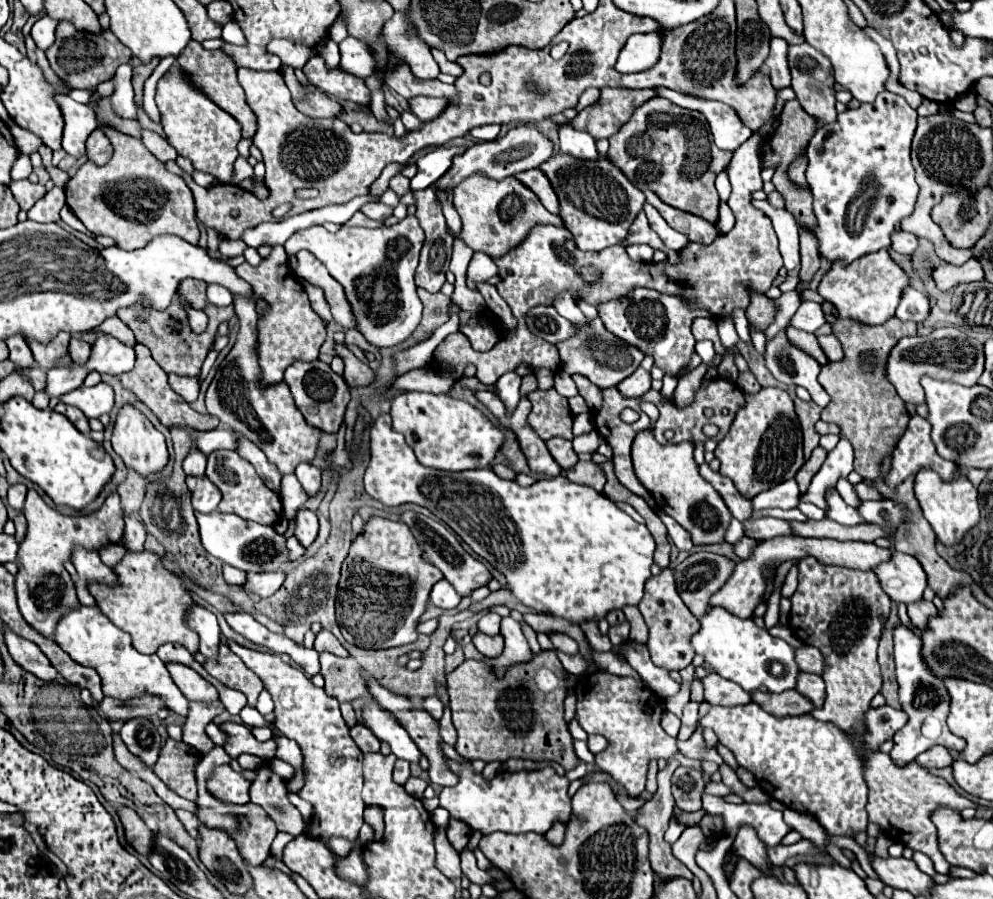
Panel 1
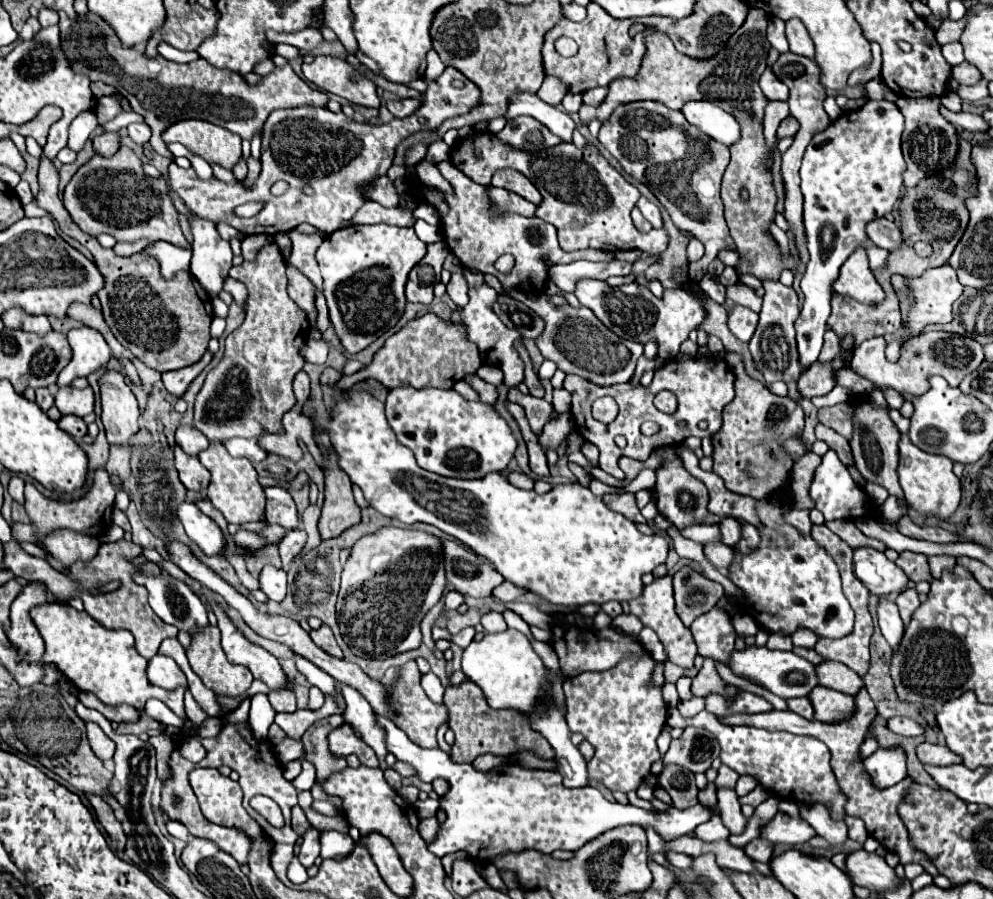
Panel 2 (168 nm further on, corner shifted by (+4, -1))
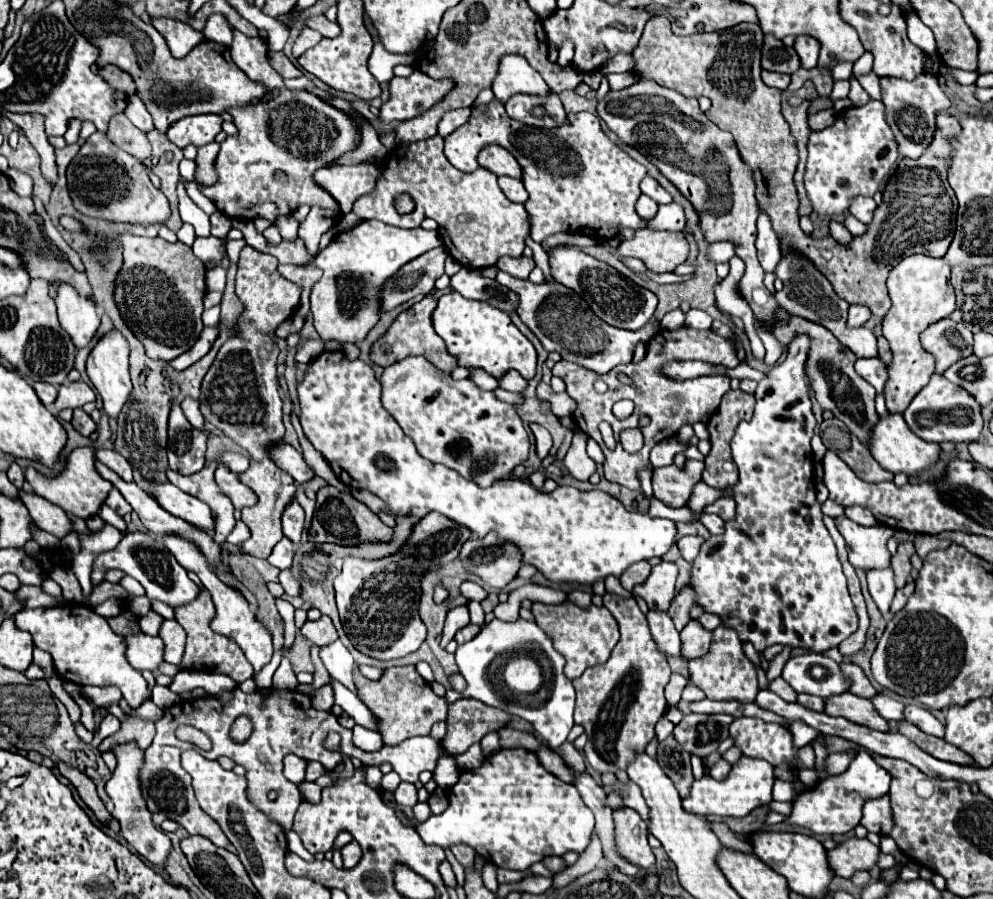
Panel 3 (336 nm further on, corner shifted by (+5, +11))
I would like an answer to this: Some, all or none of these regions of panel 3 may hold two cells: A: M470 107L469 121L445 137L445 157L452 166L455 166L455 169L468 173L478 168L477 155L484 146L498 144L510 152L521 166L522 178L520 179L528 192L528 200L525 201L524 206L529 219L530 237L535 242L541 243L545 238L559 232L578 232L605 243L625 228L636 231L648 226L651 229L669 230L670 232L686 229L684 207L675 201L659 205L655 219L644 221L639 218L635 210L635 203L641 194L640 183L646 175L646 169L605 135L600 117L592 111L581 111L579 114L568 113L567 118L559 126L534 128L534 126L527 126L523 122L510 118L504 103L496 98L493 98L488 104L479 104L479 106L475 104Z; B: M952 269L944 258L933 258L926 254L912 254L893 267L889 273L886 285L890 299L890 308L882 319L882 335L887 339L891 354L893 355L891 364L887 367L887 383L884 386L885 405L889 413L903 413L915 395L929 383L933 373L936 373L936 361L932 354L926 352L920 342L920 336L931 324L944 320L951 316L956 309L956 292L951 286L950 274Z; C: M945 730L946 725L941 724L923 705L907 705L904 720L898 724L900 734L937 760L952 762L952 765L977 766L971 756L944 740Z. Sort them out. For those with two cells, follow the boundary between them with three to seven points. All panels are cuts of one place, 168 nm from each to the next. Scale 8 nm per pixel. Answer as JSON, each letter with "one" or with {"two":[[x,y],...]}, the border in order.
{"A":"one","B":"one","C":{"two":[[904,720],[910,720],[926,733],[943,738]]}}

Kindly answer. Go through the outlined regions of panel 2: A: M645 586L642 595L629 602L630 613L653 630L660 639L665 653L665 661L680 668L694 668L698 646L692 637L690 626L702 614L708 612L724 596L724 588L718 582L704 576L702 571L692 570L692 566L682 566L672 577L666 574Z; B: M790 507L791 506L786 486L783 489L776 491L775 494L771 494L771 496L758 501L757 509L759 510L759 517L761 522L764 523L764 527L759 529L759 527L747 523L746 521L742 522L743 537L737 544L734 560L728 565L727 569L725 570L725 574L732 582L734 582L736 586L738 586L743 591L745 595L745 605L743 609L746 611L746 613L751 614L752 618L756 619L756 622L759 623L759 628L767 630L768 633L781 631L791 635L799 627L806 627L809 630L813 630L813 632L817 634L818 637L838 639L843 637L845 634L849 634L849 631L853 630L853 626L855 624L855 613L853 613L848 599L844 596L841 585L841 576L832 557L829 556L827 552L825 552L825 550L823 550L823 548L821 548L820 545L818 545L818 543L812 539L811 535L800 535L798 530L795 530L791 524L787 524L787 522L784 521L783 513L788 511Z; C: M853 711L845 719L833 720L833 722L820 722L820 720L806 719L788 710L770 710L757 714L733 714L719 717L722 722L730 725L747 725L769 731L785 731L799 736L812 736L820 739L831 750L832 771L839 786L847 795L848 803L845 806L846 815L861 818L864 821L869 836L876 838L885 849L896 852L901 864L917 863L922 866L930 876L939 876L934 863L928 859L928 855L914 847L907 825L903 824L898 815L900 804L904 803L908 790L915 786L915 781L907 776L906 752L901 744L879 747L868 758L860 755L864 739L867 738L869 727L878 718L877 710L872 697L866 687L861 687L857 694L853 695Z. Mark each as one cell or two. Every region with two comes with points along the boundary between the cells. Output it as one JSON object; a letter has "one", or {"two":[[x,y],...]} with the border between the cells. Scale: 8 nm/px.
{"A":{"two":[[672,577],[672,595],[675,611],[679,619],[689,627]]},"B":{"two":[[760,529],[760,541],[756,548],[748,554],[736,553]]},"C":{"two":[[864,758],[863,765],[870,775],[871,781],[876,786],[886,788],[906,776]]}}

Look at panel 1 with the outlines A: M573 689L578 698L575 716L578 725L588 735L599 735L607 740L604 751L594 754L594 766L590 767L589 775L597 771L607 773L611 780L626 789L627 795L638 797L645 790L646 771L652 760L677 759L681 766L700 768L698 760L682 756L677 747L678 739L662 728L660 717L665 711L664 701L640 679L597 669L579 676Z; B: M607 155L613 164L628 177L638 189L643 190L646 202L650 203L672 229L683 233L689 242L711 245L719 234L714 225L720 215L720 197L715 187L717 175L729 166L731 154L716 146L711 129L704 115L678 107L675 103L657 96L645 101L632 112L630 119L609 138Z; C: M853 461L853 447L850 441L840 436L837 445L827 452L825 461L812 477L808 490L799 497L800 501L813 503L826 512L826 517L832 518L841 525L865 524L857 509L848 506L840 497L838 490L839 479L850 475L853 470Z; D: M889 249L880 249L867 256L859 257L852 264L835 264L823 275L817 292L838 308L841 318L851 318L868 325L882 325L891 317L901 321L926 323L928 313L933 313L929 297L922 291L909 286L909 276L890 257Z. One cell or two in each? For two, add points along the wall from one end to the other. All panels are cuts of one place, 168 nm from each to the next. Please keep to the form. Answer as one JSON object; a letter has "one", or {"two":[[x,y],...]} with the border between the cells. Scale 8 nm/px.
{"A":"one","B":{"two":[[643,190],[646,187],[649,188],[670,206],[696,214],[713,225]]},"C":{"two":[[837,489],[831,489],[826,494],[827,512]]},"D":{"two":[[908,286],[901,293],[895,308],[895,315]]}}

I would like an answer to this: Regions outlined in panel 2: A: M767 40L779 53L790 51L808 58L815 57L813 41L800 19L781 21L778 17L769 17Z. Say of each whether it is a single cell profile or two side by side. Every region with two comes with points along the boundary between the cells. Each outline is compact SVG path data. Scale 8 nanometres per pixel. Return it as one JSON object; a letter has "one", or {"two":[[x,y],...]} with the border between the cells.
{"A":{"two":[[785,21],[784,35],[788,42],[789,50]]}}

